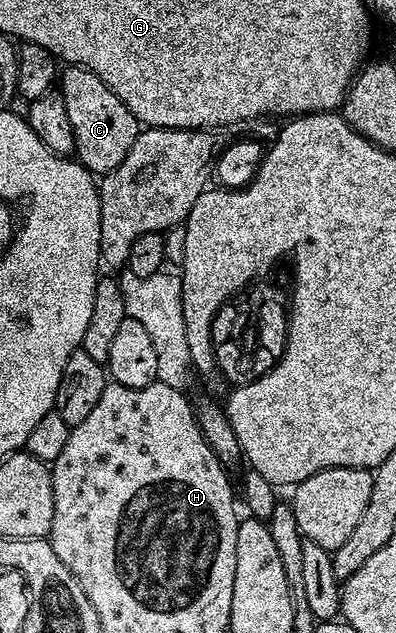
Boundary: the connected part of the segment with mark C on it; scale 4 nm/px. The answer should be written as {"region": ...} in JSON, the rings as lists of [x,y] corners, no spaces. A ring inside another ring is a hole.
{"region":[[[66,66],[59,75],[59,90],[63,101],[67,101],[67,117],[71,120],[71,129],[75,133],[75,158],[78,163],[82,163],[87,170],[92,171],[94,176],[104,177],[111,174],[116,167],[131,153],[131,145],[135,145],[137,136],[141,134],[142,124],[85,67]],[[66,70],[66,71],[65,71]]]}

